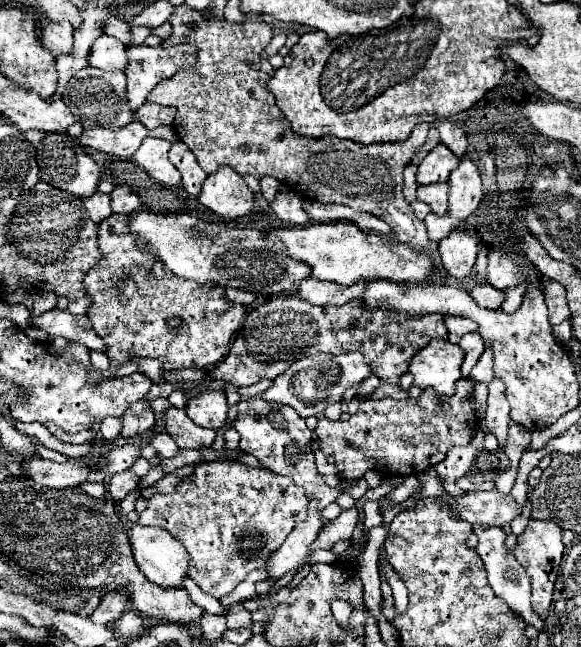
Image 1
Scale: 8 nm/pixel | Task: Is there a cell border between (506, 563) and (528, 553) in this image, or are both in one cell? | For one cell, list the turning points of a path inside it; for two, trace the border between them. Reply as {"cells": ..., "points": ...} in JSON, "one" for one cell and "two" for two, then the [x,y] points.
{"cells":"two","points":[[513,549],[519,564],[531,577],[532,609],[544,620]]}

